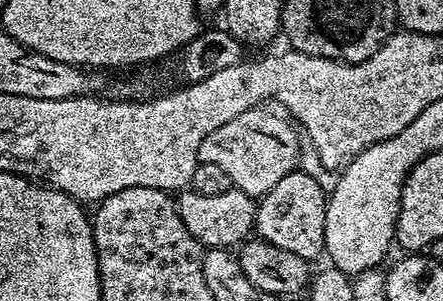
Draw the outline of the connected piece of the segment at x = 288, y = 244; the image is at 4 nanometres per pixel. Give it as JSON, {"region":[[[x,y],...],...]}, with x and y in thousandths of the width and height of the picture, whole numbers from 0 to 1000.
{"region":[[[682,558],[652,568],[607,638],[582,661],[576,691],[573,774],[587,794],[625,824],[643,824],[643,837],[664,837],[695,864],[711,864],[718,844],[731,841],[734,724],[740,635],[716,611],[711,578],[691,578]]]}

